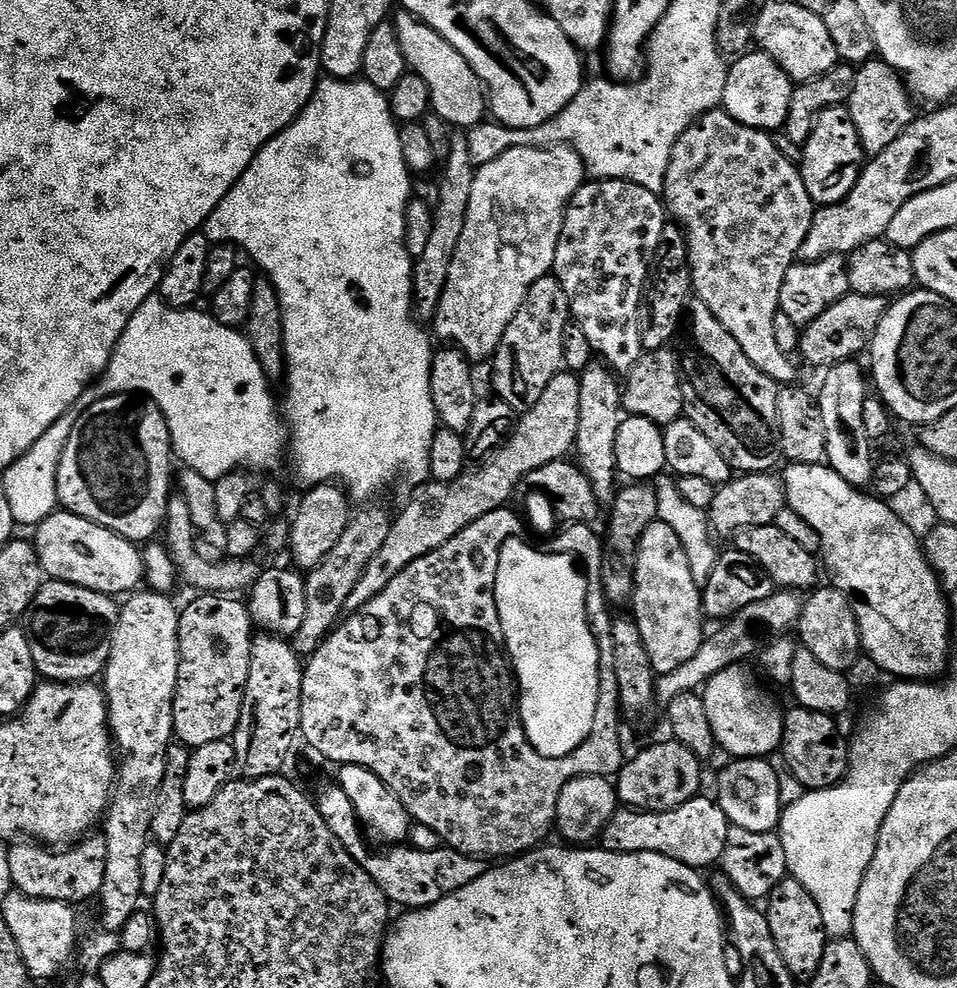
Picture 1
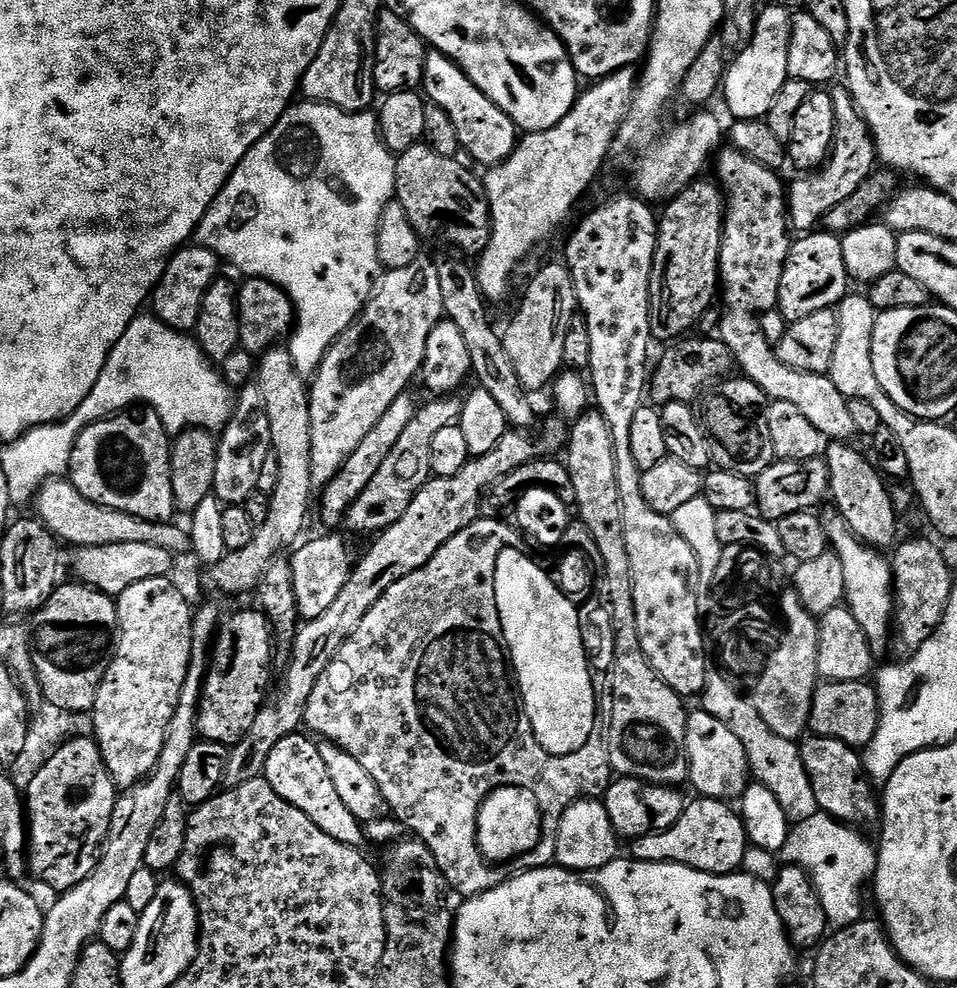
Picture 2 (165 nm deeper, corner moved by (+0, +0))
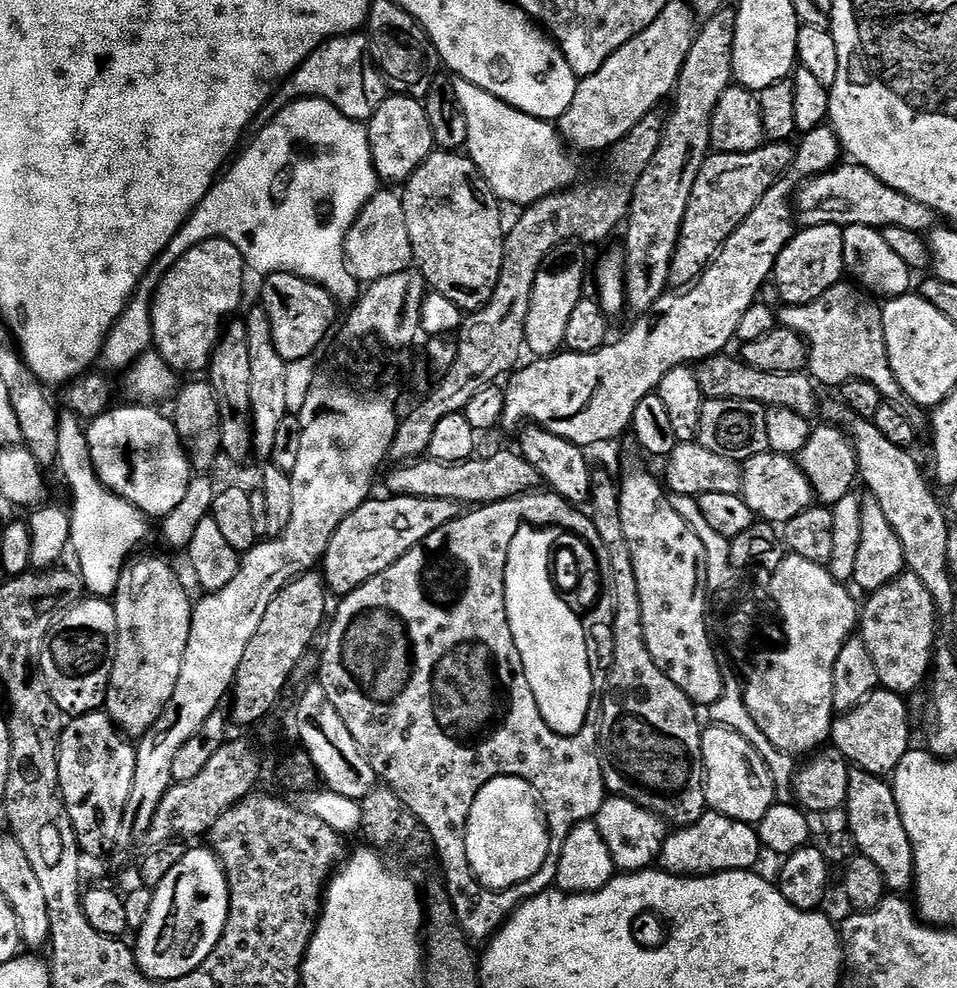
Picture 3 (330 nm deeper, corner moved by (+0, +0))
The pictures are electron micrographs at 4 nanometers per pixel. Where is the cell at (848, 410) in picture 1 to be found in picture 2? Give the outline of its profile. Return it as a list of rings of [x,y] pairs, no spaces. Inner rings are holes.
[[[832,442],[827,445],[826,459],[830,470],[830,500],[836,503],[839,519],[869,548],[888,550],[897,543],[900,520],[892,505],[885,477],[879,467],[875,468],[852,442]]]

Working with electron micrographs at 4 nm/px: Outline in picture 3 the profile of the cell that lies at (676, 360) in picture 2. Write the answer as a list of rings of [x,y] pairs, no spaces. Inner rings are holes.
[[[721,354],[711,356],[708,360],[701,360],[695,365],[694,371],[698,378],[698,386],[704,391],[705,397],[710,400],[749,400],[750,402],[758,402],[764,405],[765,409],[769,408],[785,408],[786,410],[794,410],[798,414],[809,418],[815,417],[818,412],[818,404],[816,408],[816,391],[817,385],[814,383],[811,375],[805,374],[803,371],[798,372],[762,372],[754,370],[748,364],[736,360],[729,354]]]

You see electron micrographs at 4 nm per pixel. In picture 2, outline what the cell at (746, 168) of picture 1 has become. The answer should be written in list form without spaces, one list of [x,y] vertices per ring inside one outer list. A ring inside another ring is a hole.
[[[721,147],[715,160],[715,179],[726,197],[719,283],[722,300],[724,296],[724,313],[720,316],[719,339],[732,351],[733,361],[744,367],[743,375],[755,382],[768,395],[769,401],[791,402],[829,441],[851,441],[857,431],[850,415],[849,400],[842,390],[838,390],[830,378],[786,366],[776,357],[774,345],[766,342],[760,329],[760,317],[777,307],[782,270],[794,243],[793,237],[788,237],[786,184],[776,177],[779,175],[773,169],[734,147]]]

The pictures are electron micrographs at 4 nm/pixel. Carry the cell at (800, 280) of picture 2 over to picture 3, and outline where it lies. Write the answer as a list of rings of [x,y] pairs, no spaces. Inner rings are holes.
[[[823,224],[813,228],[804,226],[796,237],[778,254],[774,273],[774,287],[779,299],[785,305],[805,304],[826,294],[835,284],[841,283],[845,275],[844,229],[833,224]]]

